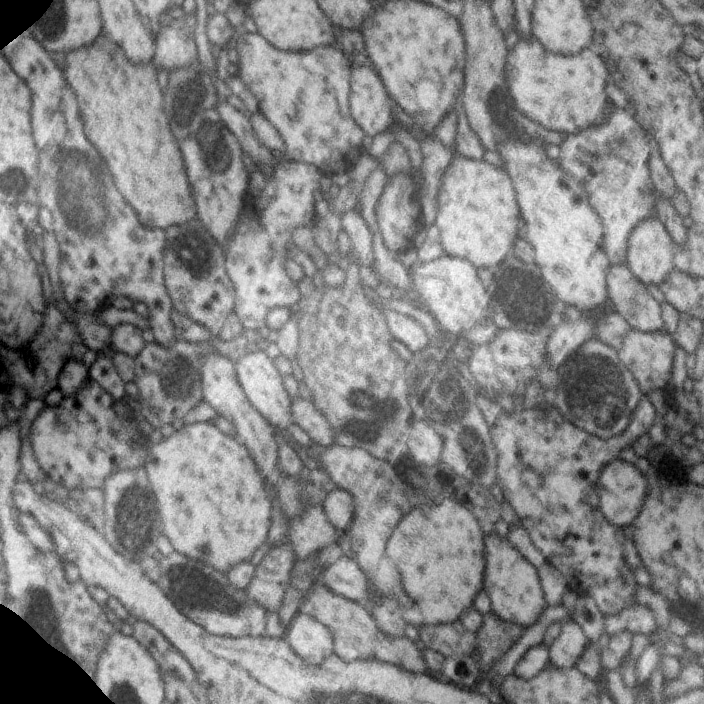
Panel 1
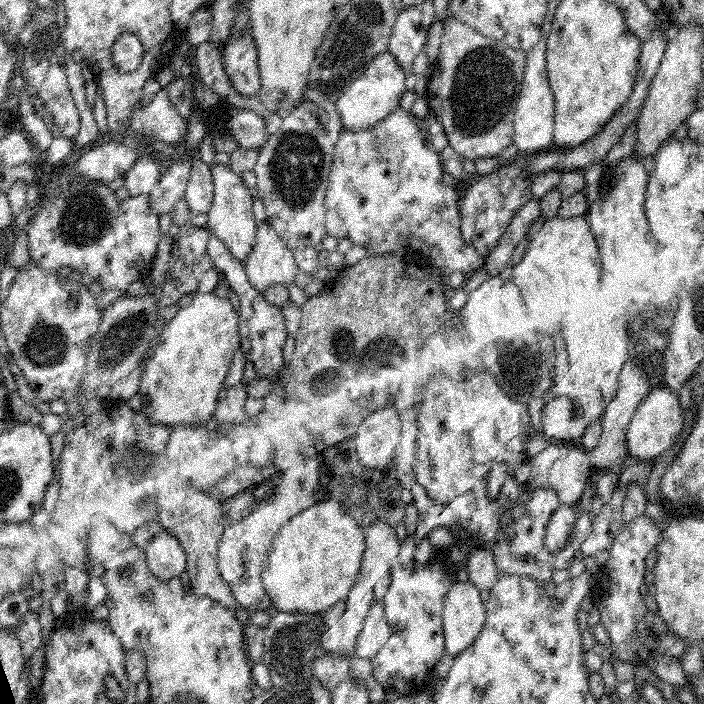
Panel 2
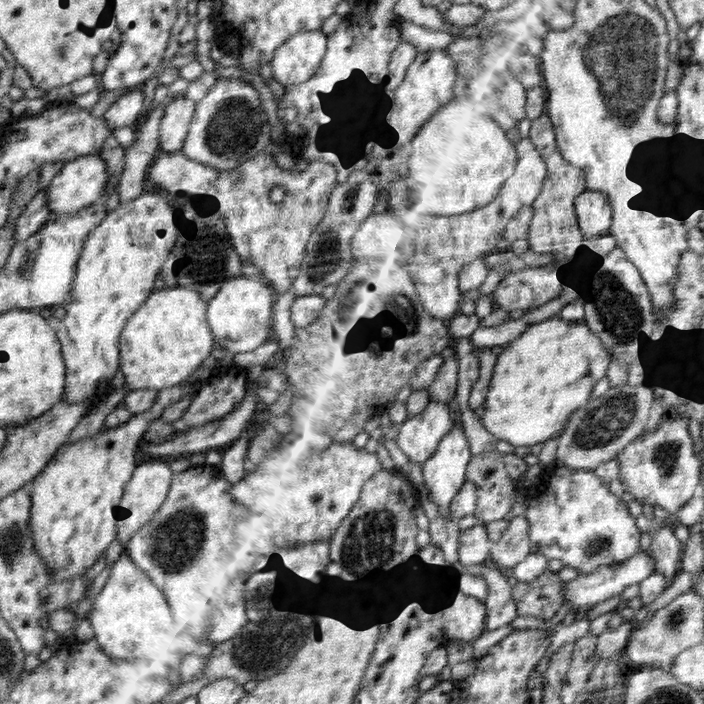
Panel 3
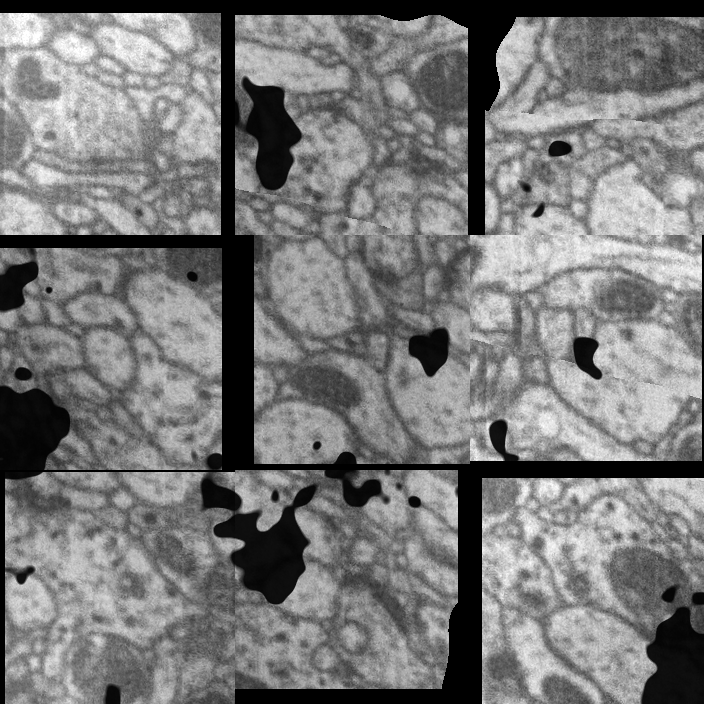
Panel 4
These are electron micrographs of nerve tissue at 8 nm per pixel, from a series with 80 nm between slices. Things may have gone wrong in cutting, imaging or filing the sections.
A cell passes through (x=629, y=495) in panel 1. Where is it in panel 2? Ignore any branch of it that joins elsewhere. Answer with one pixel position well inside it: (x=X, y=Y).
(x=464, y=611)

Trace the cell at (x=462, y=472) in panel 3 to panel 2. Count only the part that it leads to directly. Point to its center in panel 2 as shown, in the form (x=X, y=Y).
(x=231, y=219)

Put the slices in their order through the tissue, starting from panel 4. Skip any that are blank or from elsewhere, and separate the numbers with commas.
4, 1, 3, 2

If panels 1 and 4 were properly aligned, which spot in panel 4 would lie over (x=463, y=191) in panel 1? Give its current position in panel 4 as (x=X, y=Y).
(x=336, y=303)

